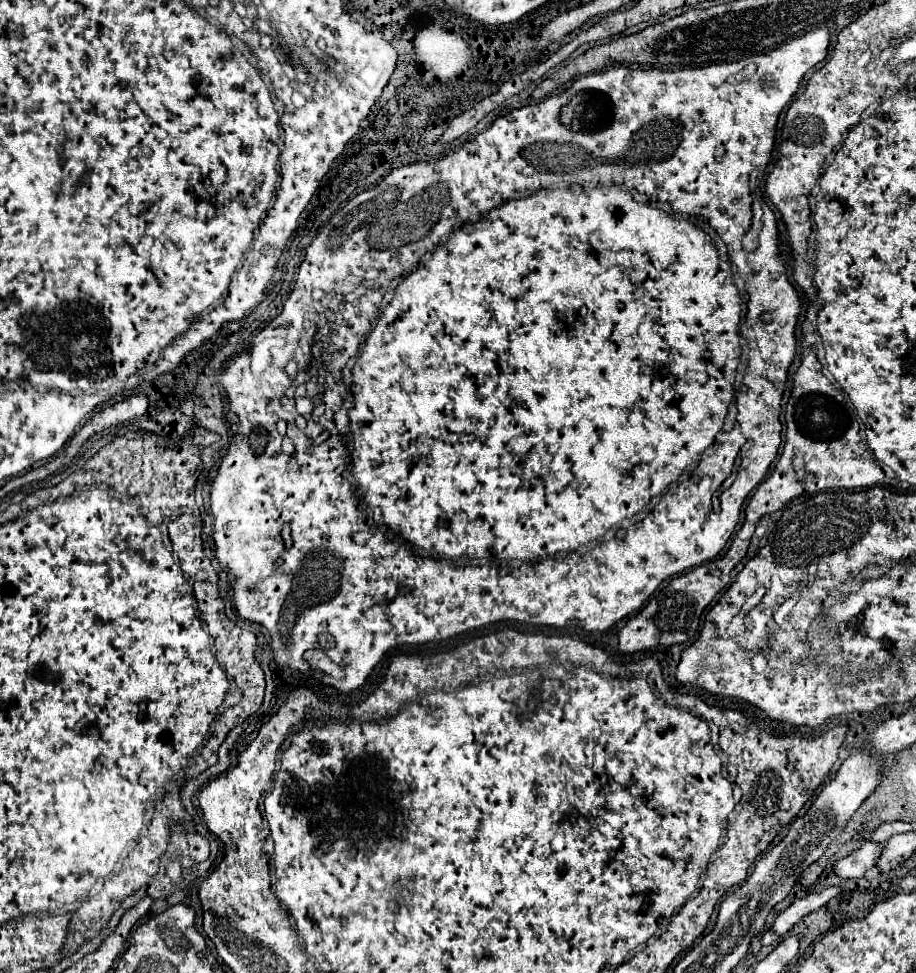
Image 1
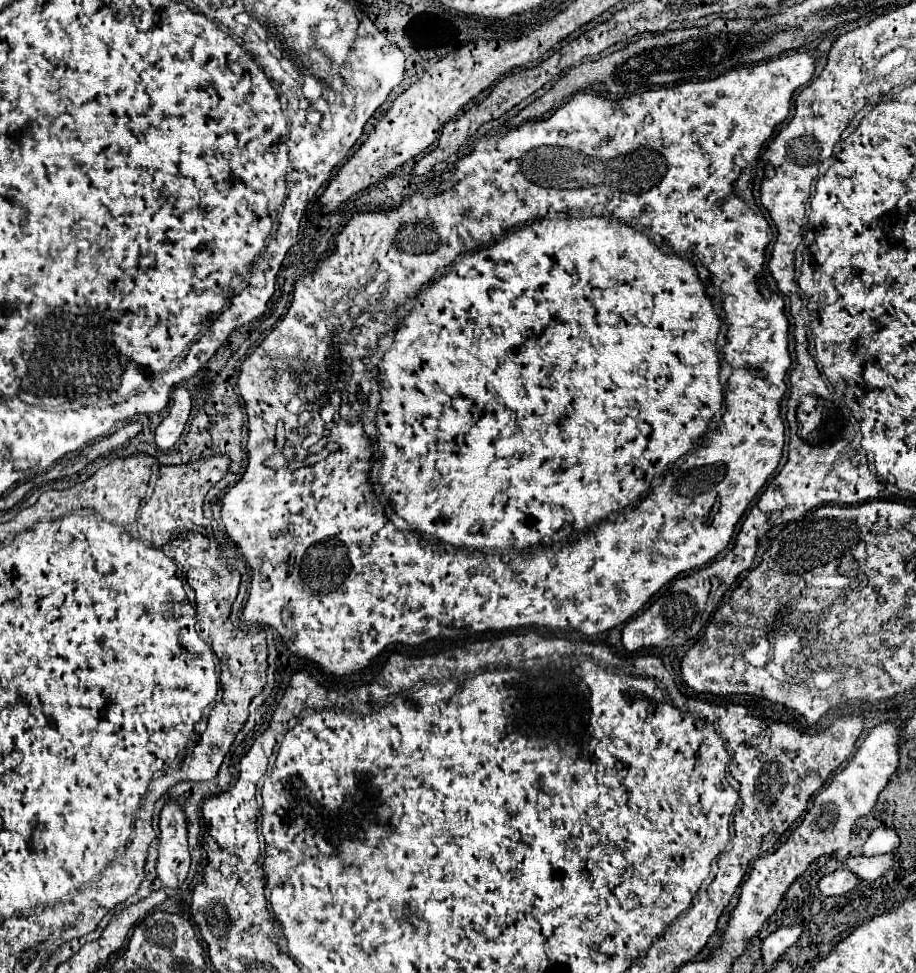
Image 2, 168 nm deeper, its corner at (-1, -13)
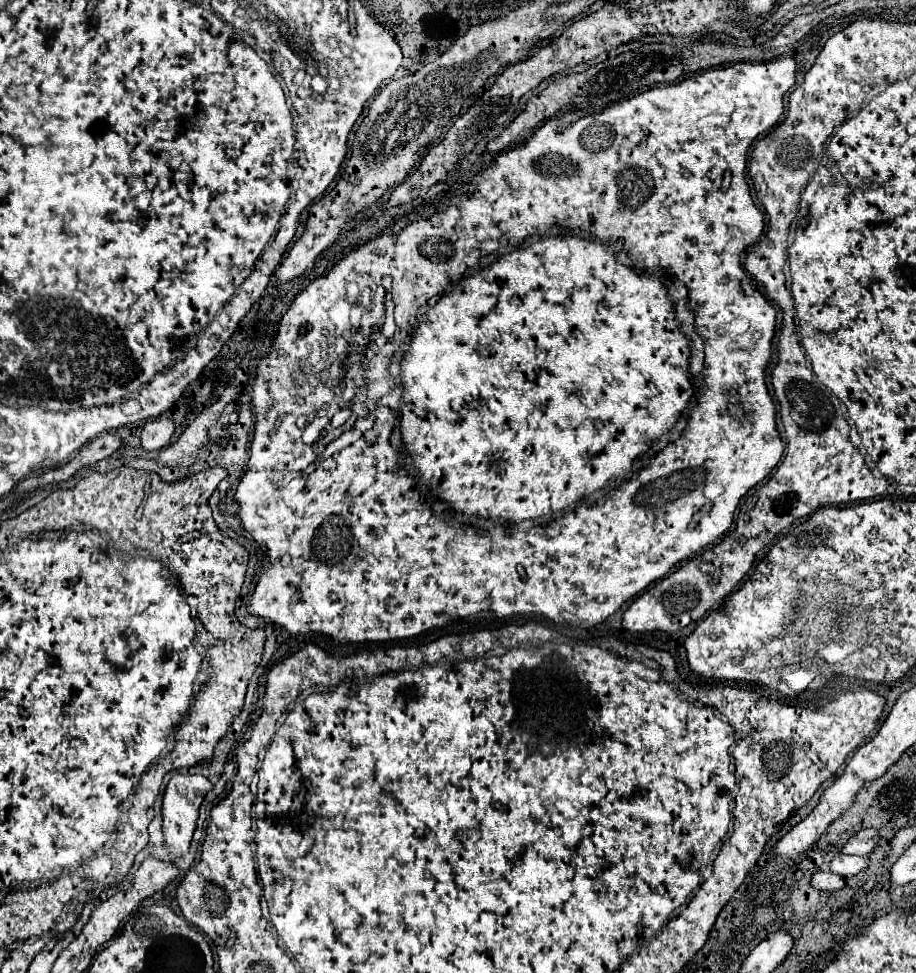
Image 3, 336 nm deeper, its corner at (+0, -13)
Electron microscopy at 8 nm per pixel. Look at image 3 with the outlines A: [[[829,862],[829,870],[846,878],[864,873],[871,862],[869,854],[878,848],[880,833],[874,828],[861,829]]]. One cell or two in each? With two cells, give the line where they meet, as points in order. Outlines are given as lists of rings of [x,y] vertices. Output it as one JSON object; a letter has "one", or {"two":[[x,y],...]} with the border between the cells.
{"A":{"two":[[841,853],[855,854],[868,857]]}}

